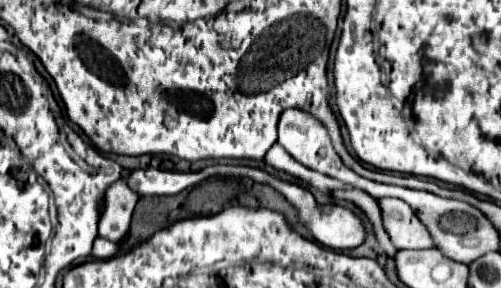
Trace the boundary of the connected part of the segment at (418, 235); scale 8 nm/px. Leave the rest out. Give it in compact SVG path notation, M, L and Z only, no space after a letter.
M380 199L380 207L384 213L384 227L398 249L434 247L434 239L428 229L402 199Z

